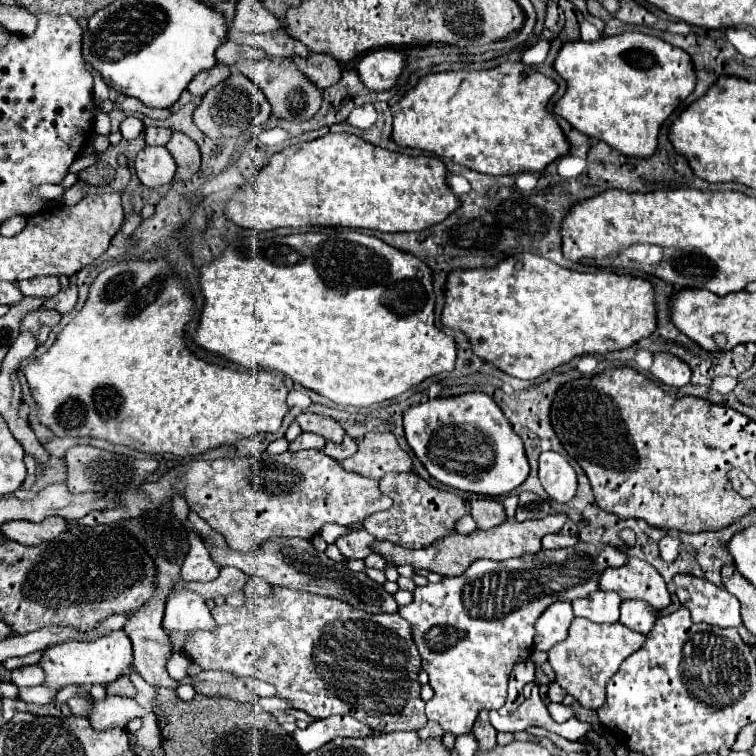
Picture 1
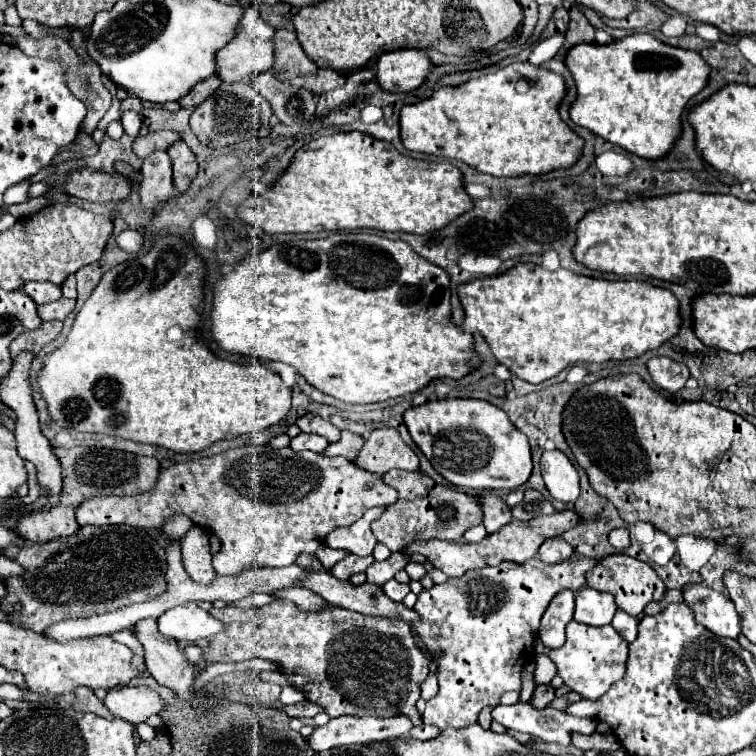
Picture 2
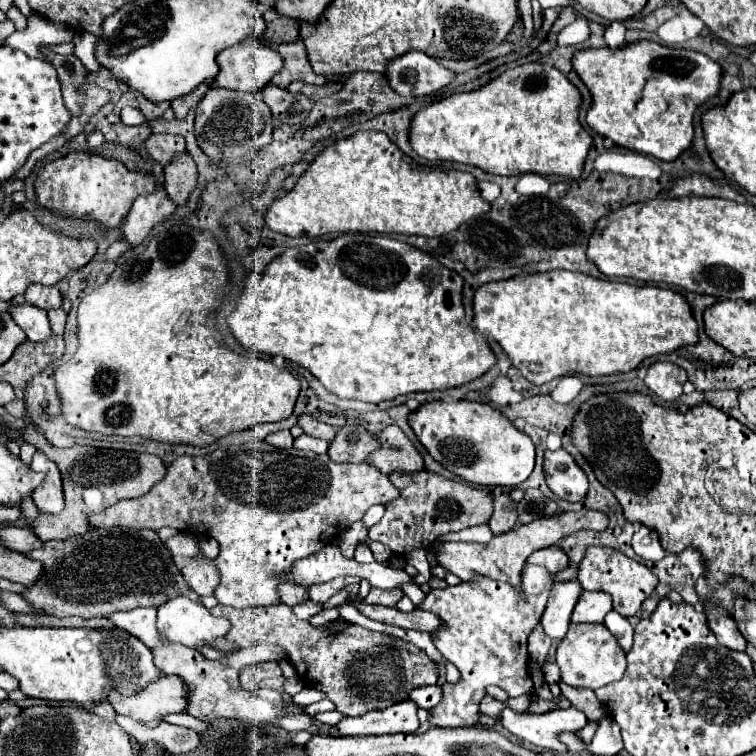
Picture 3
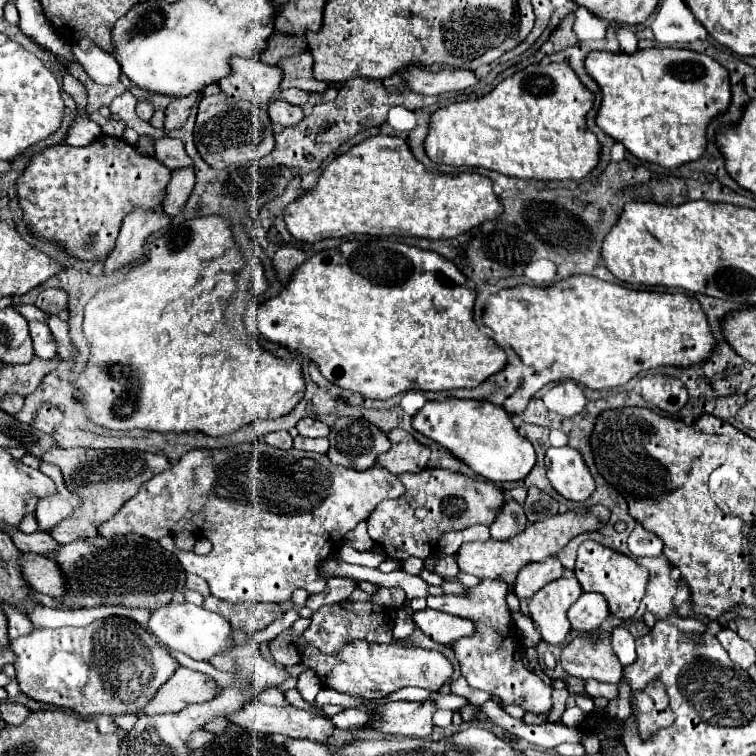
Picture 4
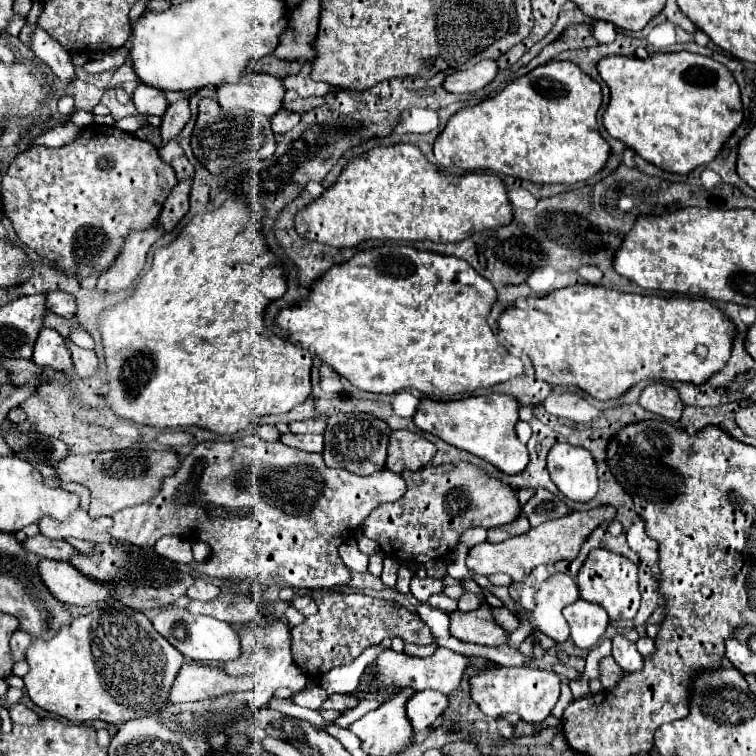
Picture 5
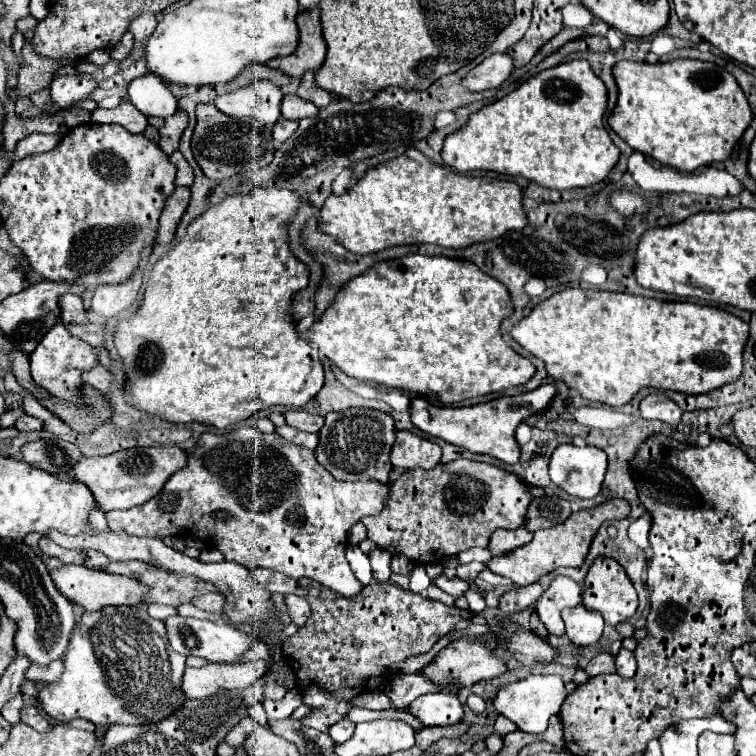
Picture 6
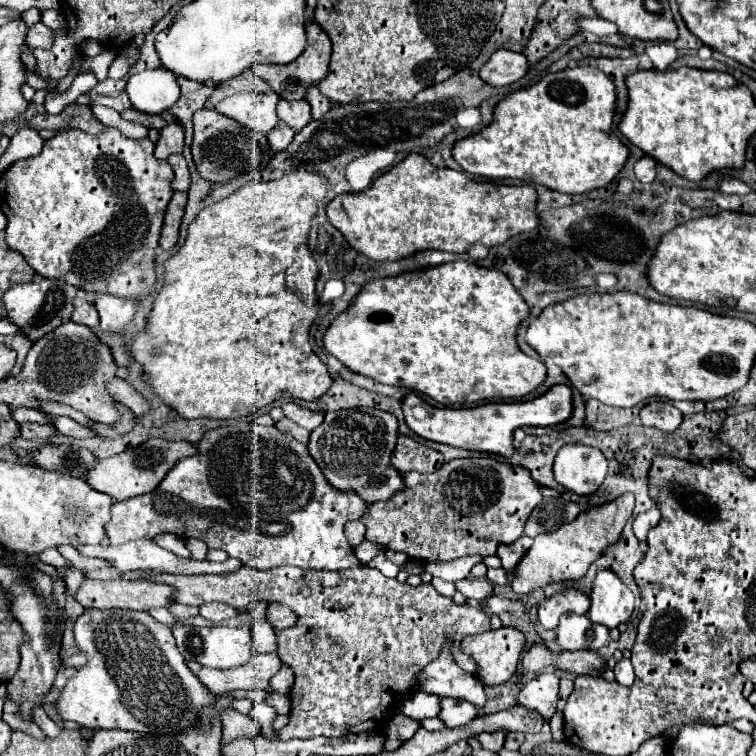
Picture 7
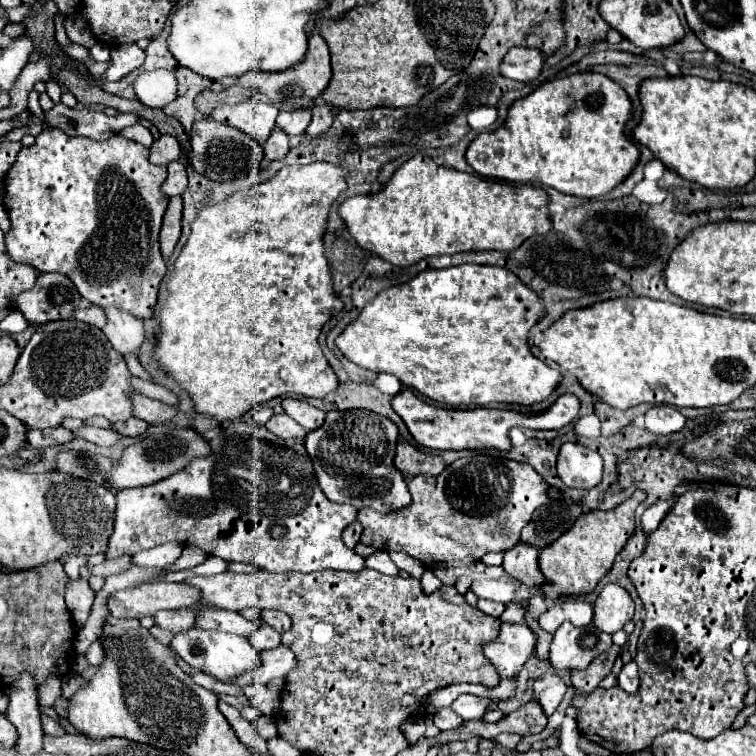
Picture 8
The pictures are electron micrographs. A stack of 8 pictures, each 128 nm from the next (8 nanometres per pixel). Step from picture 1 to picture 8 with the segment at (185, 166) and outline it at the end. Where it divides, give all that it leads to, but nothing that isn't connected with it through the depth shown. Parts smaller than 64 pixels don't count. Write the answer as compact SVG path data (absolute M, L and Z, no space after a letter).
M174 196L170 198L168 210L164 214L164 222L162 222L162 230L160 230L160 250L162 256L168 258L180 238L180 220L182 220L182 198Z

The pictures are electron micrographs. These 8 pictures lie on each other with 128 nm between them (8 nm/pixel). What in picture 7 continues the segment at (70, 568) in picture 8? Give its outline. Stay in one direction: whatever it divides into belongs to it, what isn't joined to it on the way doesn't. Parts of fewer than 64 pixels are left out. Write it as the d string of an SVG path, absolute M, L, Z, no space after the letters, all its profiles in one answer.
M134 540L134 542L126 542L122 546L80 546L78 548L80 554L84 556L94 556L94 558L106 558L114 562L114 568L118 572L130 572L130 570L160 570L160 572L170 572L170 574L230 574L234 570L238 570L242 564L240 560L228 558L224 562L194 562L194 560L180 560L176 558L172 552L160 548L158 544L154 544L152 540Z

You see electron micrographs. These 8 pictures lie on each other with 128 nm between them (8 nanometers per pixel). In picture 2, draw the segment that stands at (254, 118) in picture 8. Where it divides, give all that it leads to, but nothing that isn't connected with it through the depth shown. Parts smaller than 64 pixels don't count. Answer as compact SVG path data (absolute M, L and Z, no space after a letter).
M252 6L244 12L240 20L238 36L216 52L216 74L226 84L232 84L238 80L252 82L252 76L270 70L272 64L274 64L274 28L266 24L260 18L258 10Z

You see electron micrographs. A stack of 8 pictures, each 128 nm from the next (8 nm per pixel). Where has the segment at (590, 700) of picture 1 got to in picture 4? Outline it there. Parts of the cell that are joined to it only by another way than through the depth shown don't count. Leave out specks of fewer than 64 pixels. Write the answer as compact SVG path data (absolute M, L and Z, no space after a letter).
M604 628L596 630L592 634L592 640L572 640L562 650L560 662L570 676L582 680L594 678L600 682L618 684L618 680L622 678L622 666L610 646L610 632Z

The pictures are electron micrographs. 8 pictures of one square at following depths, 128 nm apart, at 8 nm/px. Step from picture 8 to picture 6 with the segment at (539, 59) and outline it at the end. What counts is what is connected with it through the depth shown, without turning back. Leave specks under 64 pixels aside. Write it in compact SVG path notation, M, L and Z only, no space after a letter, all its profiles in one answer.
M492 54L482 64L478 64L474 70L468 72L468 76L462 80L462 86L468 90L490 90L498 88L514 70L514 60L508 54Z

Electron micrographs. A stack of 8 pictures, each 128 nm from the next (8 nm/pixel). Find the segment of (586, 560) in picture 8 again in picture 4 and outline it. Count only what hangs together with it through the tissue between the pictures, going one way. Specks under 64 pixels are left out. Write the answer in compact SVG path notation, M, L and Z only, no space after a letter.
M590 506L588 510L574 510L574 512L564 512L558 516L552 516L544 522L530 524L524 532L520 532L514 538L508 538L504 542L496 540L486 540L486 542L470 542L462 544L462 548L456 554L458 568L460 572L474 574L480 580L492 578L492 580L504 580L508 586L516 582L516 576L522 566L530 562L540 562L548 556L556 556L572 538L576 538L582 532L592 532L600 530L606 522L610 520L610 510L604 506Z

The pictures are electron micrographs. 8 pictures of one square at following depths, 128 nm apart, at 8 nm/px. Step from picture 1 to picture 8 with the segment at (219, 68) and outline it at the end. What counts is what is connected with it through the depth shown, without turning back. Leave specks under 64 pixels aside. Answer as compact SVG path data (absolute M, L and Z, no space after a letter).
M164 134L150 146L150 164L168 166L172 160L178 158L180 158L180 144L174 136Z

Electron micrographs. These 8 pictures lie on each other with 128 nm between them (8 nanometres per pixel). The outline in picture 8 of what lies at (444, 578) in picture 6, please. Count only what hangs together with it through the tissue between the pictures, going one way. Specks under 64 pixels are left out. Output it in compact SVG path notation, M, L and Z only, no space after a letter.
M476 578L472 584L472 590L478 598L488 598L494 602L508 604L514 600L514 586L510 582L502 580L488 580L488 578Z

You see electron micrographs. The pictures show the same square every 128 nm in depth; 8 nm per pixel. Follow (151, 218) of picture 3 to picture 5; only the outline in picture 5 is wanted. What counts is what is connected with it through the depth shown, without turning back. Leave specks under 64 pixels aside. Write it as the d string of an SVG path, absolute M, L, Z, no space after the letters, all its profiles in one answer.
M152 226L148 230L132 232L126 238L124 248L122 248L116 264L98 278L96 288L100 292L106 292L106 294L116 294L116 292L132 288L136 278L138 278L138 274L140 274L140 270L144 268L146 254L148 254L150 246L162 234L164 234L164 230L160 226Z

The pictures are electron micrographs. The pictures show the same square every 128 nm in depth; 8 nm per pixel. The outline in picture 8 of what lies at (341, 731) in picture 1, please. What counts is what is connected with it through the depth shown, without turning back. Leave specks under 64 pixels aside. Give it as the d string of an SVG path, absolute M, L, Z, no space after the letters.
M462 694L452 702L452 710L456 714L460 714L464 720L476 720L476 718L484 716L484 712L488 710L488 706L492 702L496 702L496 700L474 696L474 694Z

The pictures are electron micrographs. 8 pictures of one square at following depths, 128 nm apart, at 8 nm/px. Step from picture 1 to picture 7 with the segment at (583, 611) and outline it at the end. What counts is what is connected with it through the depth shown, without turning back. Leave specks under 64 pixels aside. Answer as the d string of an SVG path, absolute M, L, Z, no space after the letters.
M564 614L556 628L556 642L562 650L600 650L610 644L610 630L590 622L586 616Z

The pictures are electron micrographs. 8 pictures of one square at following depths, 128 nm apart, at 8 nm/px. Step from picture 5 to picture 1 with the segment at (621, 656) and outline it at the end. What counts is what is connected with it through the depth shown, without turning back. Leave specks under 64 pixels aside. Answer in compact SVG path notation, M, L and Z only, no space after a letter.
M624 600L620 604L620 624L624 624L634 632L648 634L656 618L658 618L658 612L652 606L644 604L642 600Z

